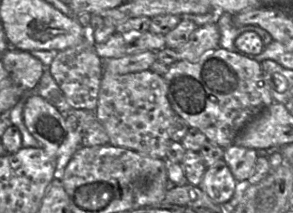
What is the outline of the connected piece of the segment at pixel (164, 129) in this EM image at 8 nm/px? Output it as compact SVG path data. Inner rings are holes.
M151 70L128 74L103 71L95 115L106 131L110 145L124 147L153 159L166 159L171 142L170 126L176 114L167 97L165 80L159 74Z

